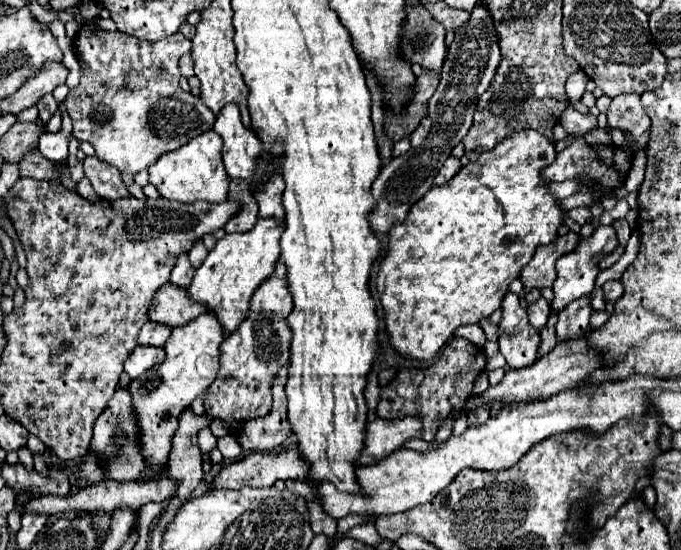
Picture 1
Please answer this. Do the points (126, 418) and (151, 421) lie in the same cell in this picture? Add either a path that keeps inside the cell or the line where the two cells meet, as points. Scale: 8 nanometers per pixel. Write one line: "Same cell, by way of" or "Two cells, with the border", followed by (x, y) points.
Two cells, with the border (128, 387), (133, 398), (134, 408), (137, 410), (139, 425), (141, 425), (143, 455), (148, 463), (147, 470), (140, 476), (140, 480)

